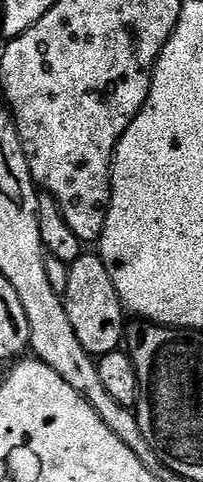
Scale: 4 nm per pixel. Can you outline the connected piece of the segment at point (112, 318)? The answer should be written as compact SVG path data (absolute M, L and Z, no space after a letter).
M83 254L76 258L76 262L70 264L64 303L68 322L72 322L72 330L76 330L80 346L84 346L84 350L88 350L90 356L97 358L104 354L112 354L123 347L128 316L112 282L112 274L108 274L108 266L103 262L101 255Z

